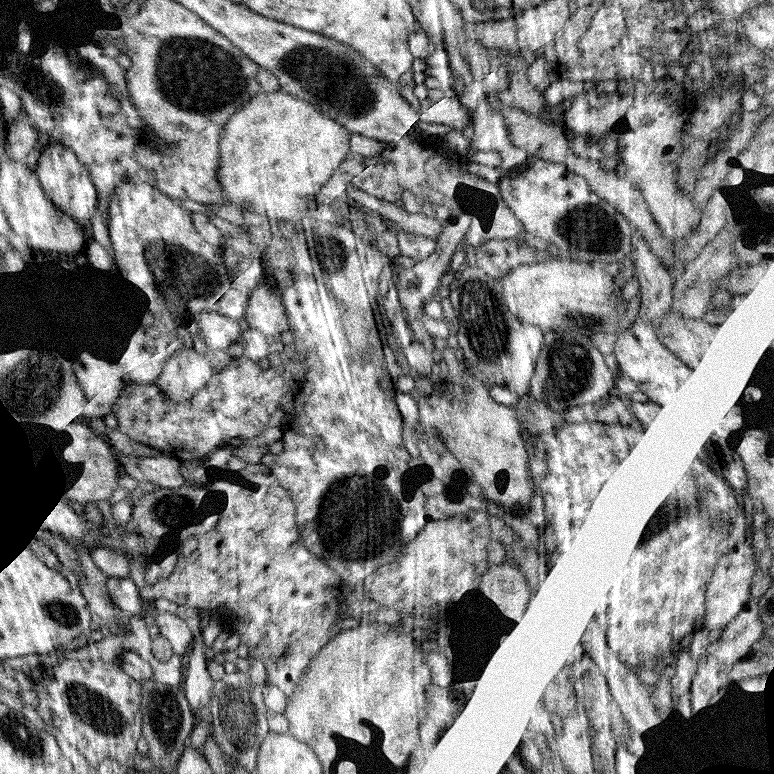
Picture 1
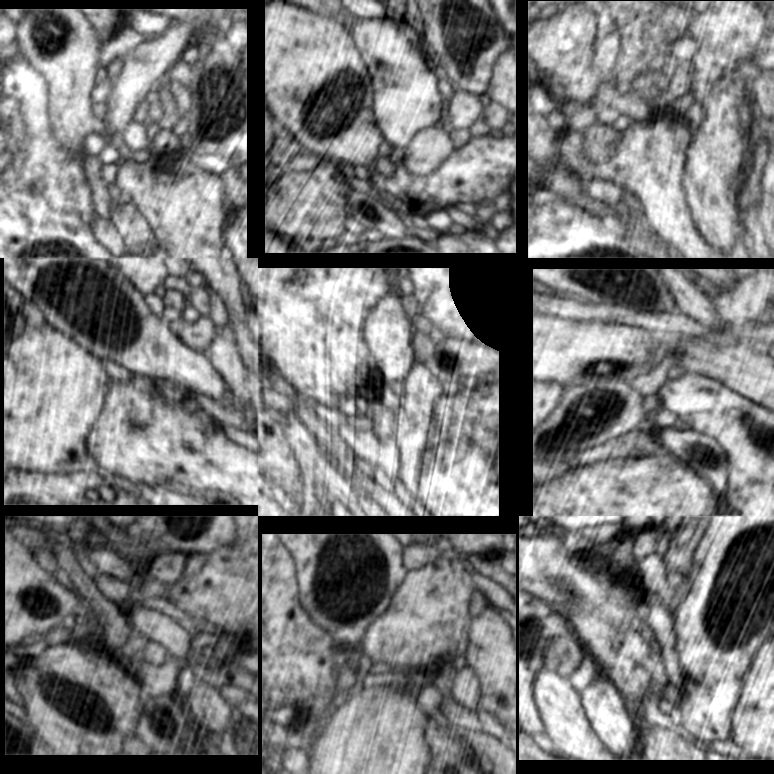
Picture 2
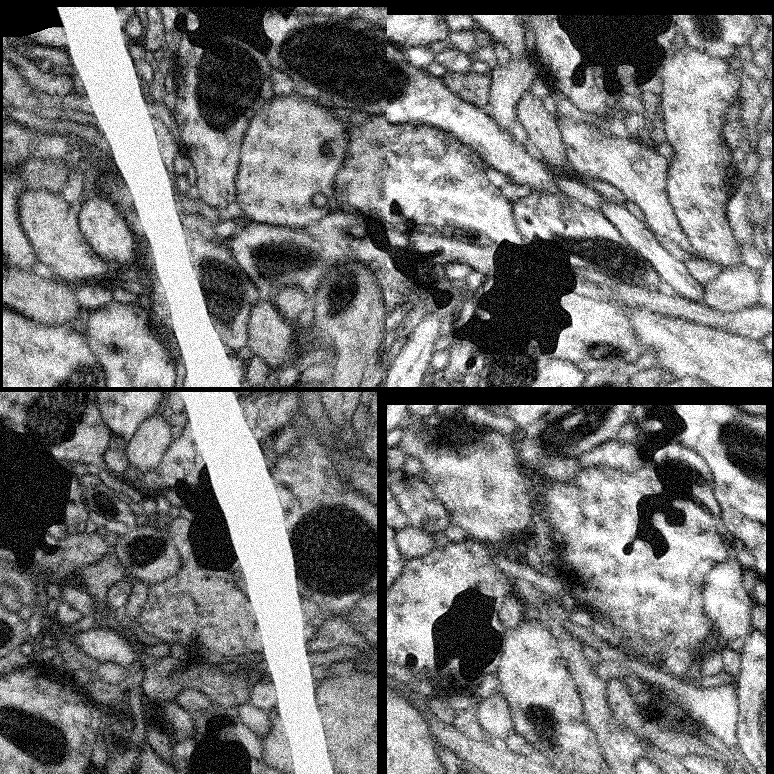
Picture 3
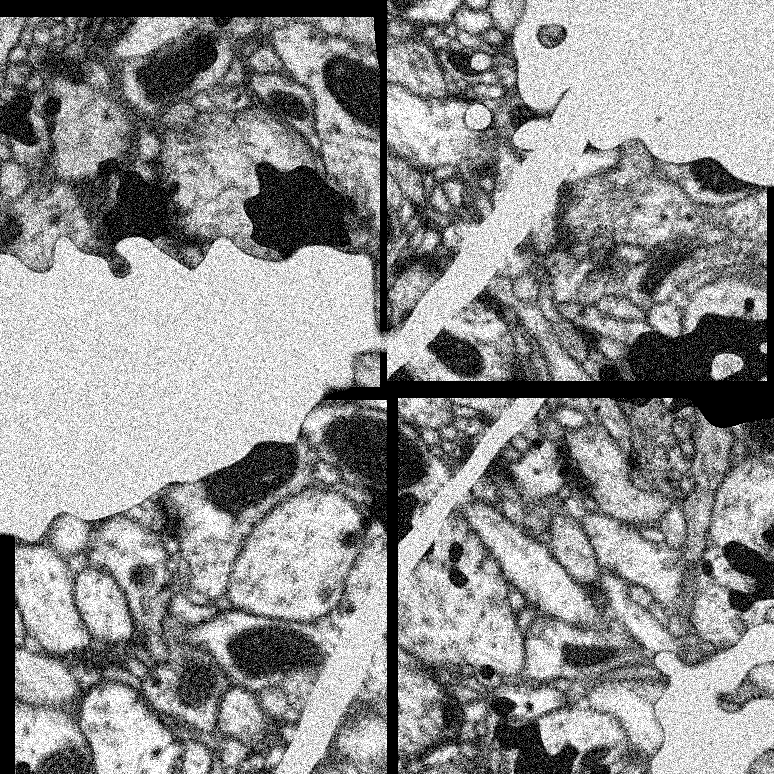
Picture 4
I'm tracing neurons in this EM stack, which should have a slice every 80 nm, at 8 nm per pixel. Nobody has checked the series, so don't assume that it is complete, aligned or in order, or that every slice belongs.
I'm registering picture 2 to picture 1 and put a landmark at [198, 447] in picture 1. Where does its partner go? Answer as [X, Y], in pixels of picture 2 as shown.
[429, 208]

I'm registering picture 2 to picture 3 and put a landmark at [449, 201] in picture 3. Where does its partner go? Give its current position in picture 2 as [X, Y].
[195, 464]

